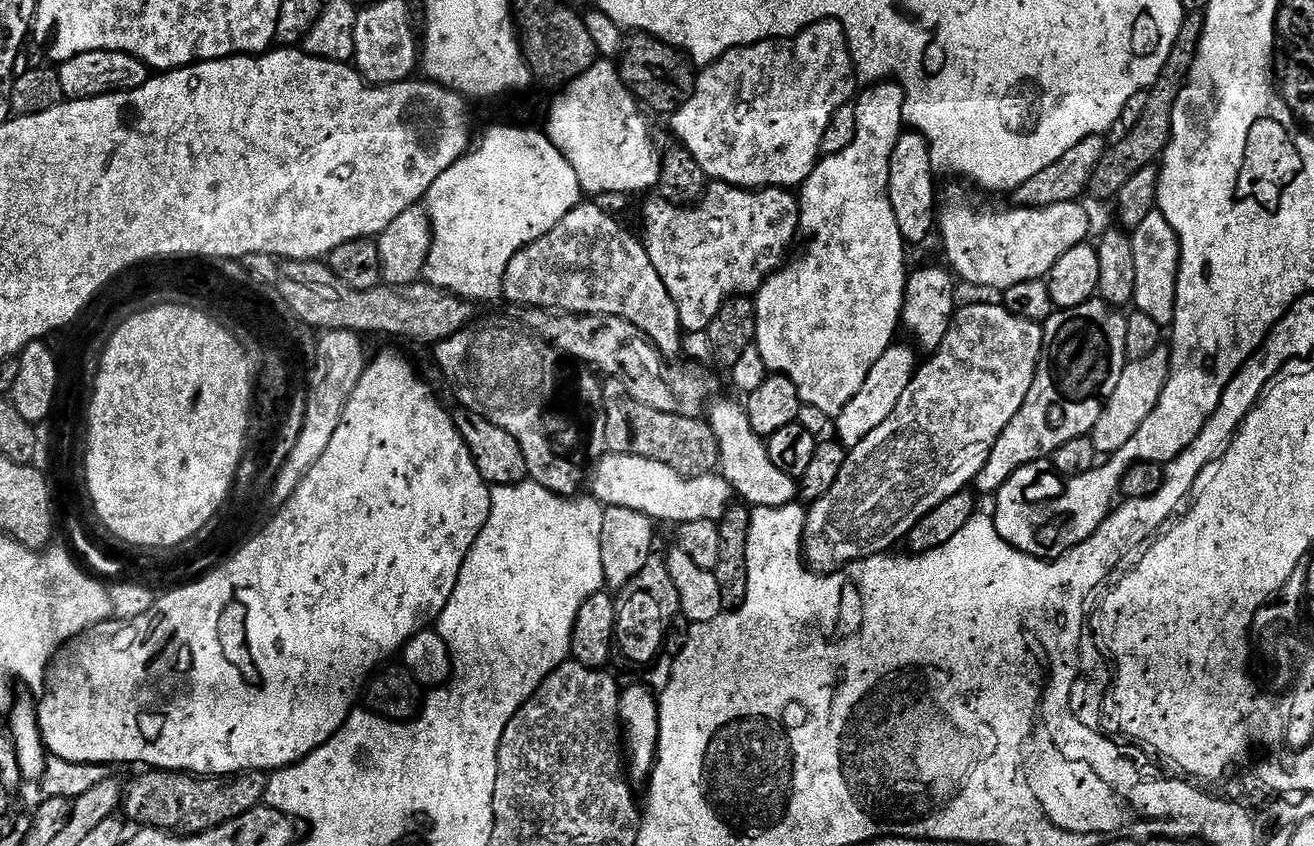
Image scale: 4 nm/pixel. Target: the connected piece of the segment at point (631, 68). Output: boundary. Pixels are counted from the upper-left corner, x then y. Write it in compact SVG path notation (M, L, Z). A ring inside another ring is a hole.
M647 34L634 39L638 40L629 42L624 61L619 61L620 77L645 109L675 113L676 109L681 108L694 94L697 65L693 64L692 57L683 48L676 48L665 40L658 40Z

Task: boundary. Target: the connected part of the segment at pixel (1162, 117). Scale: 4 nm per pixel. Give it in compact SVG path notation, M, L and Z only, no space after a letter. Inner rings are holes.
M1190 12L1185 15L1182 26L1178 30L1178 40L1170 50L1170 58L1166 58L1166 66L1162 66L1160 76L1147 93L1144 111L1135 121L1135 124L1137 123L1136 129L1125 140L1111 145L1110 156L1112 160L1114 158L1116 160L1140 160L1136 162L1156 162L1163 157L1169 142L1172 141L1172 111L1176 105L1178 94L1184 89L1190 70L1194 66L1196 48L1193 46L1200 43L1204 33L1204 22L1205 17L1200 12ZM1186 40L1189 40L1192 45L1188 45Z

